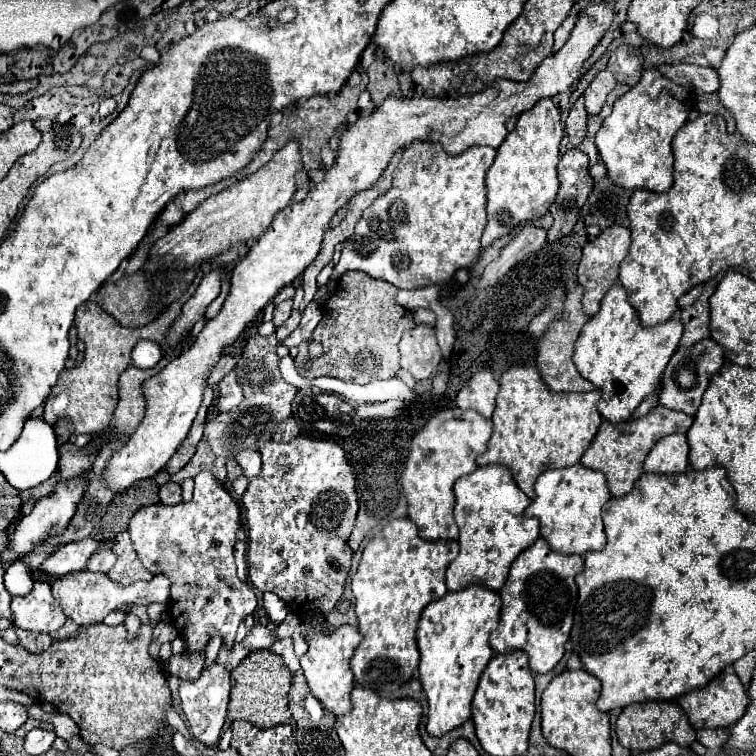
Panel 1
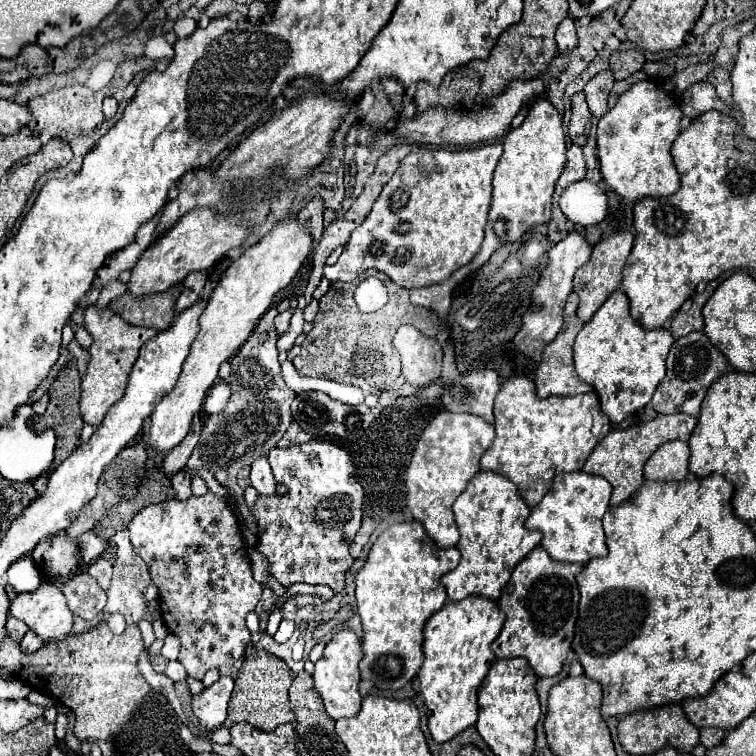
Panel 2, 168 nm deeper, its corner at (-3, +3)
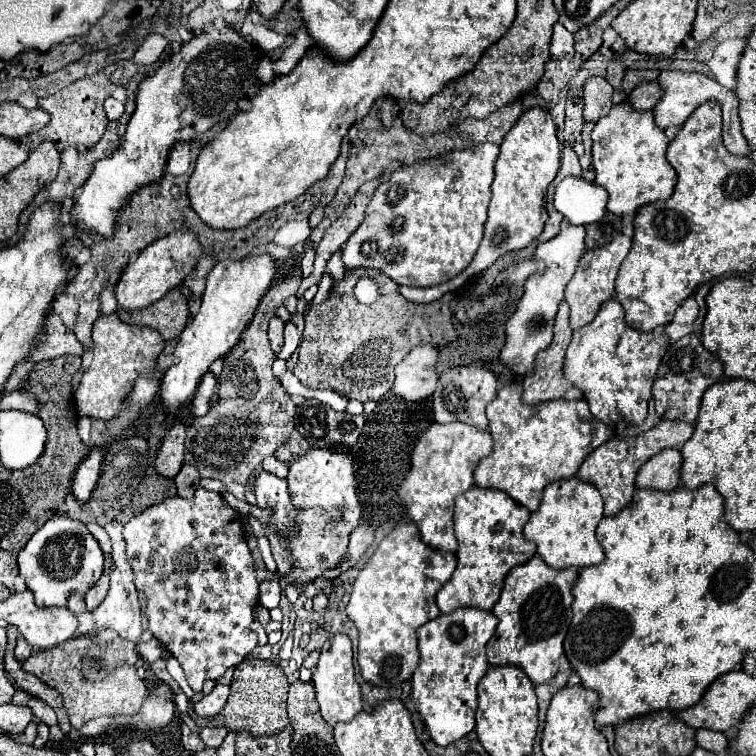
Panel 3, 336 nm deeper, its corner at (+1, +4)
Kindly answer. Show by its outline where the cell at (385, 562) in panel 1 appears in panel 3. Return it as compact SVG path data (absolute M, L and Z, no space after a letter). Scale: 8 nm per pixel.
M401 523L397 525L375 549L373 557L361 569L359 577L353 583L351 599L347 605L347 615L359 629L359 655L357 663L361 669L361 677L377 687L397 687L407 681L419 663L419 649L417 649L417 627L435 619L439 615L439 607L435 603L435 593L439 587L449 581L457 565L455 553L439 551L429 547L415 523Z

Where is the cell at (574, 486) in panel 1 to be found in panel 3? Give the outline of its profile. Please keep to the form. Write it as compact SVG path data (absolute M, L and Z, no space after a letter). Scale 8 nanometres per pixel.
M579 477L553 481L543 491L541 507L531 513L523 535L537 545L537 553L543 557L543 561L555 569L563 567L589 567L601 563L605 557L601 543L595 537L597 523L603 517L603 499L599 495L599 489L589 483L581 481Z

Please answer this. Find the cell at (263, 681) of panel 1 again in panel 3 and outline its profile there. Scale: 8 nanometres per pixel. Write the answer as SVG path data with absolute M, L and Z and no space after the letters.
M245 659L235 667L231 681L231 695L223 711L209 719L209 723L223 725L227 731L247 731L251 735L275 735L289 725L285 699L287 699L287 677L279 665L263 659Z

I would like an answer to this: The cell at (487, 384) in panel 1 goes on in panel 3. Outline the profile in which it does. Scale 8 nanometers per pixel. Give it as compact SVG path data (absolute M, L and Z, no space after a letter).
M461 365L461 367L449 367L443 369L437 381L437 389L433 393L433 417L437 423L449 423L449 421L463 421L469 425L475 425L479 429L487 427L485 407L487 403L497 395L497 379L491 371L475 365Z

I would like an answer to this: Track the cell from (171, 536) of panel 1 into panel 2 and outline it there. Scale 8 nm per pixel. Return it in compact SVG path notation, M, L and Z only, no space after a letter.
M207 492L205 496L191 496L187 500L151 504L131 520L129 534L133 550L143 558L149 568L151 582L159 588L163 622L169 632L181 640L179 662L185 666L187 674L201 680L207 670L231 666L239 660L251 644L251 632L245 626L245 616L257 606L263 586L253 580L247 552L241 550L243 540L231 502Z

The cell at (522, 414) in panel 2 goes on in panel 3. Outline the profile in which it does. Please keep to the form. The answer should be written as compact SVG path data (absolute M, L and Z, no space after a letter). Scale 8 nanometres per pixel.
M505 385L487 405L489 431L495 445L493 453L479 461L475 469L475 483L479 487L497 487L525 505L529 511L537 511L545 485L557 479L575 477L583 459L599 445L609 441L615 433L611 425L593 419L585 399L557 399L527 405L521 399L521 391L521 385Z

